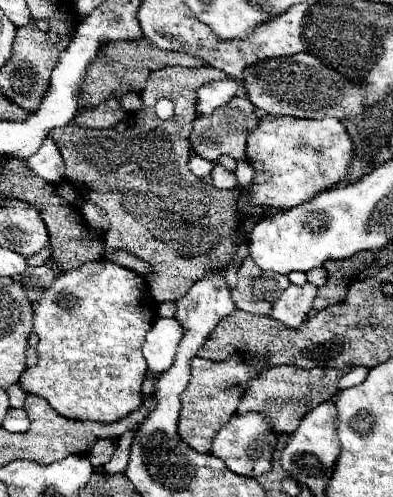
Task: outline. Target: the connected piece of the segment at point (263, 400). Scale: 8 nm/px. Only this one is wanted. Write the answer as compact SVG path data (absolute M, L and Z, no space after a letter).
M276 365L252 381L240 399L238 413L258 411L272 423L278 433L294 433L310 409L338 393L338 381L348 371L350 369L300 369L292 365Z

